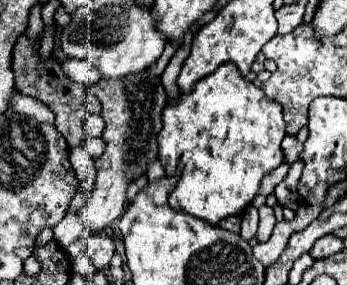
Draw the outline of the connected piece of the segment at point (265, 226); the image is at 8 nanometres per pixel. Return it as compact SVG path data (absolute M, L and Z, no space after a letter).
M263 204L259 208L259 230L257 230L257 242L267 242L271 232L275 226L275 216L273 216L273 208L267 208L267 204Z

